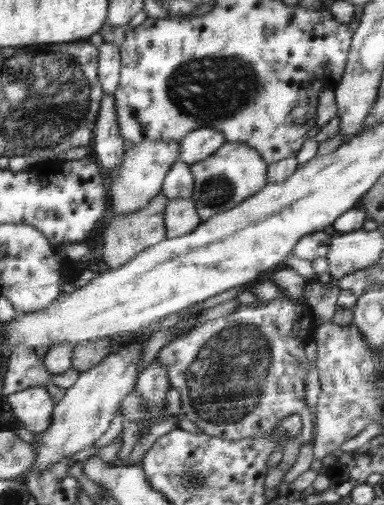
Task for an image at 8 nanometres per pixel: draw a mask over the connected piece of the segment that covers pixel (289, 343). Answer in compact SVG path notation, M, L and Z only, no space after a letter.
M289 298L259 301L258 303L241 304L231 314L199 323L185 335L176 337L165 345L156 356L159 363L168 369L171 385L180 394L181 416L185 416L200 428L206 435L225 440L239 441L251 438L269 438L277 425L289 415L299 414L303 420L300 435L290 439L280 437L276 443L283 453L283 460L276 467L269 468L267 489L276 487L296 463L300 448L307 445L313 431L311 409L305 403L305 378L309 372L309 361L305 353L307 333L311 331L313 317L311 309L303 303L297 305Z

